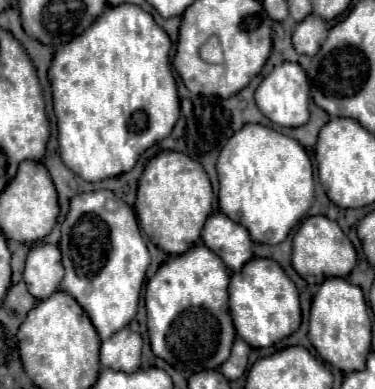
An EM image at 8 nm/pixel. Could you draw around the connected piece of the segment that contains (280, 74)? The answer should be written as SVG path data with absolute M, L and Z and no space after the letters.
M284 62L280 66L276 66L262 80L262 84L258 86L254 98L256 98L256 104L258 104L260 112L268 120L278 124L278 126L298 128L298 126L304 126L308 122L308 118L310 118L310 110L308 110L308 104L310 104L310 84L308 84L306 72L296 62Z

